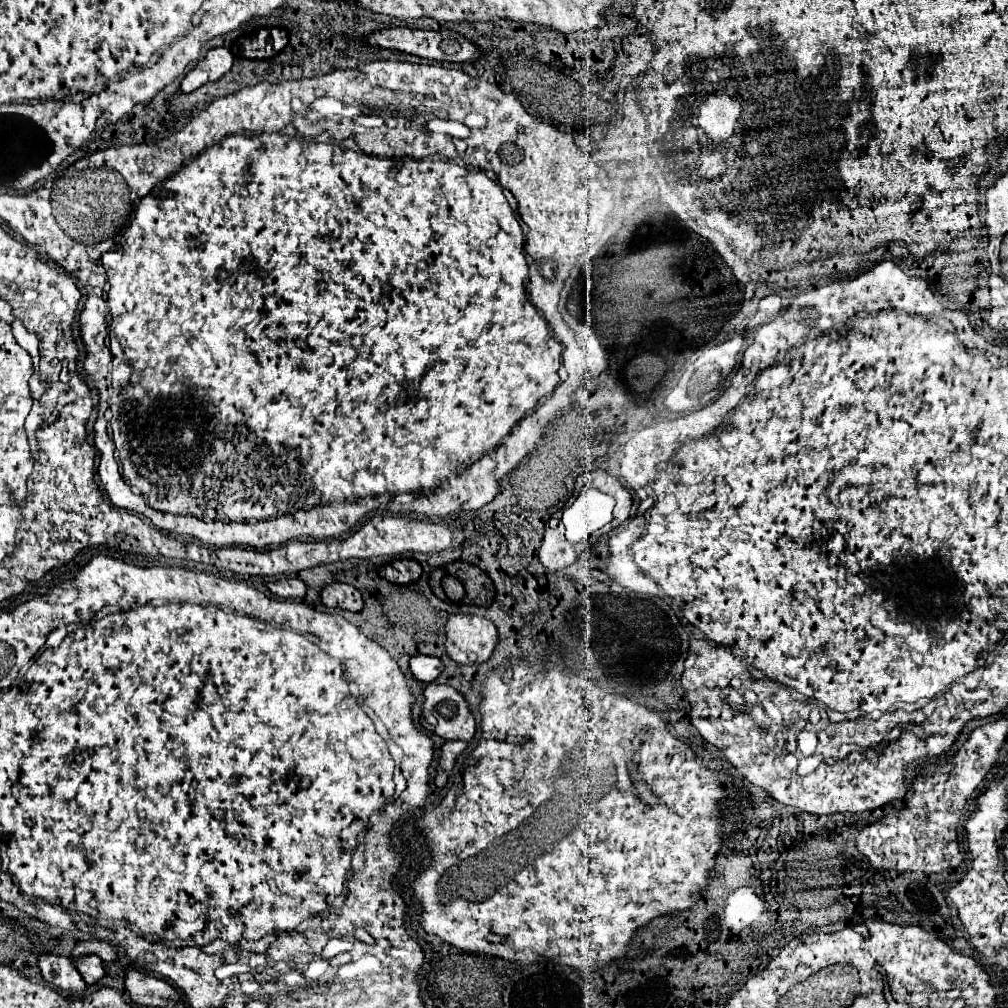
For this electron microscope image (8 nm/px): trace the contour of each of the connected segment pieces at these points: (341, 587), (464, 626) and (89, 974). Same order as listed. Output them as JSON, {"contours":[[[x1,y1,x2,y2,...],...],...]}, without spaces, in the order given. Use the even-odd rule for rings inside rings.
{"contours":[[[330,583,320,591,320,599,326,607,338,607,346,611,360,611,364,601,358,589,346,583]],[[452,613,446,621,446,655,462,665,482,663,498,643,496,627,478,615]],[[86,955,86,957,80,957,78,961,74,961,76,969,80,971,82,979,88,983,88,985,94,985,98,983,102,977,104,977,104,967,102,967,102,959,98,955]]]}

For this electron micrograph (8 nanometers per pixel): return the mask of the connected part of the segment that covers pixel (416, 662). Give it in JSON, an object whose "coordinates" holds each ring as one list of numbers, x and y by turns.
{"coordinates":[[416,655,416,657,410,657,408,661,410,665,410,673,416,681,422,681,422,683,432,683,440,671,442,671,442,663,440,659,436,657,428,657,428,655]]}

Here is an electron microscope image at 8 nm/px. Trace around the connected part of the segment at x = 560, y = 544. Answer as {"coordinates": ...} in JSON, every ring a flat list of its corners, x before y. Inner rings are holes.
{"coordinates":[[552,515,550,521,546,523,544,541,538,557,540,563,550,571,560,571,578,559,578,545,570,543,564,537,564,525,556,515]]}

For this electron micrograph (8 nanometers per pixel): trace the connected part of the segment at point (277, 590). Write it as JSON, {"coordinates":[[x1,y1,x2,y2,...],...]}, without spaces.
{"coordinates":[[286,577,280,581,266,583,270,593,282,597,282,599,302,599,306,595,306,585,296,577]]}

